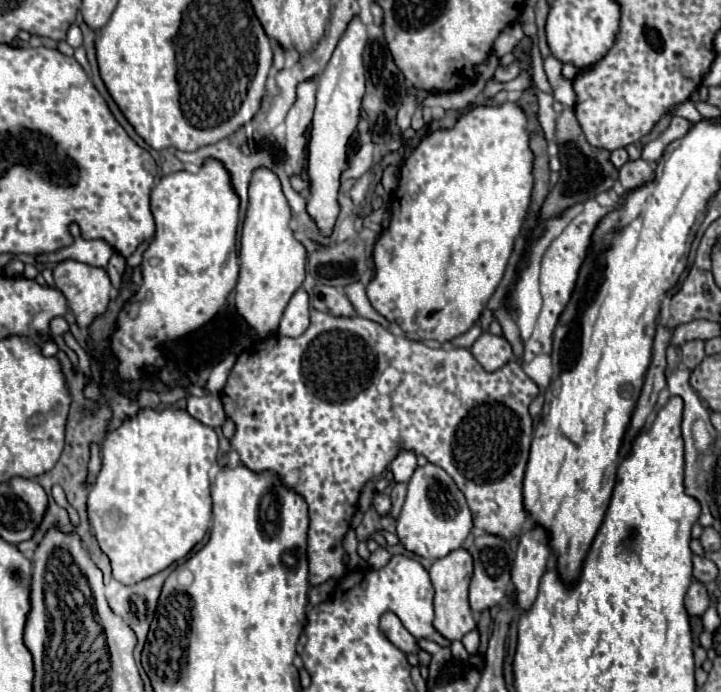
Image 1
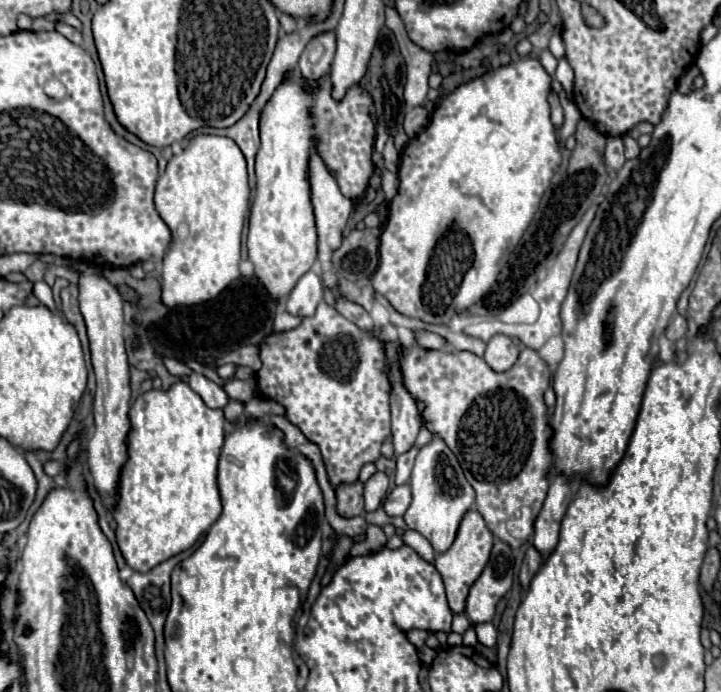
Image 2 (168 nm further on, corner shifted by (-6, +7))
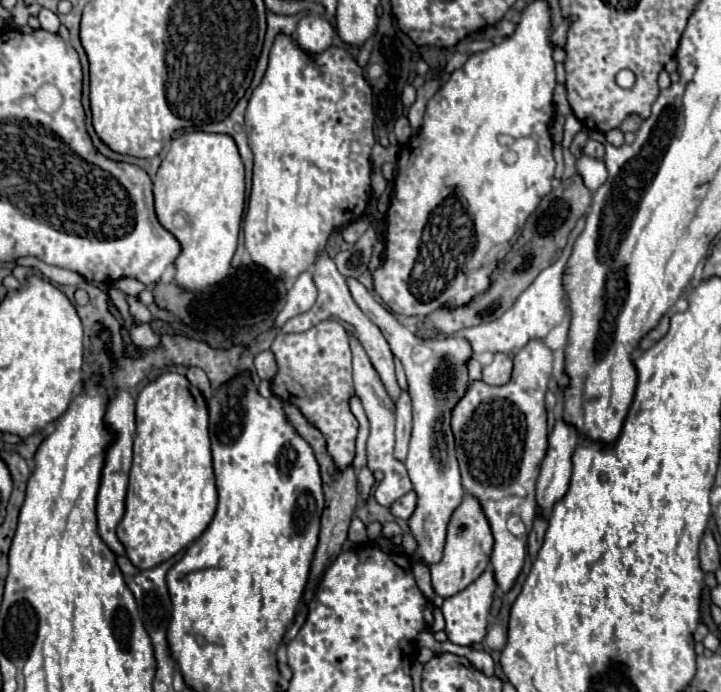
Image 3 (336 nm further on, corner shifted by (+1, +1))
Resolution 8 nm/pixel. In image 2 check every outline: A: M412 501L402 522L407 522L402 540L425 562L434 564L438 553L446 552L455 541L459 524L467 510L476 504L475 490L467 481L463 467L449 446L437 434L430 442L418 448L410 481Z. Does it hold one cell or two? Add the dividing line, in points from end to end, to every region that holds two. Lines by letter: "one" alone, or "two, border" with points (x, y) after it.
A: two, border (405, 528), (418, 531), (437, 553)

